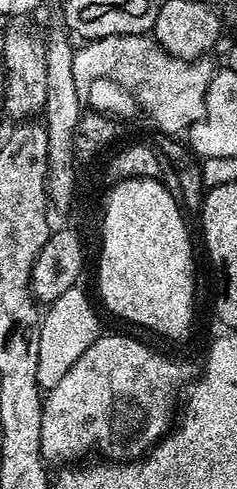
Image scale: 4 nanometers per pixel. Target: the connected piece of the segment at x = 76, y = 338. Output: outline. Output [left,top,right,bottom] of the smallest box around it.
[36,286,98,390]

